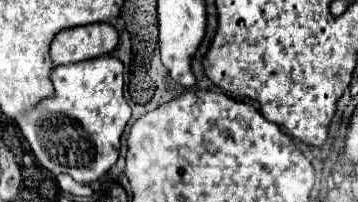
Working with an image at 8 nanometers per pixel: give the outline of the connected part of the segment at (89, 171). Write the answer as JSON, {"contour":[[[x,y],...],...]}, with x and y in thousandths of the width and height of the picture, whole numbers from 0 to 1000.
{"contour":[[[282,277],[226,317],[159,327],[142,356],[154,475],[120,495],[81,574],[47,594],[98,782],[142,861],[193,861],[221,911],[254,911],[332,782],[332,693],[366,584],[344,470],[346,327],[321,277]]]}

